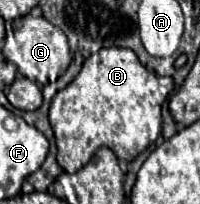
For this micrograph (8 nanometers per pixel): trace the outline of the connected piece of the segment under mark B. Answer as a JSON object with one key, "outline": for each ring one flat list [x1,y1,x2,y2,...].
{"outline":[[103,48,91,54,75,80,59,90,51,102,49,122,57,142,57,162,69,174,83,168,101,148,111,148,119,160,129,162,161,134,159,76,149,72,133,50]]}

